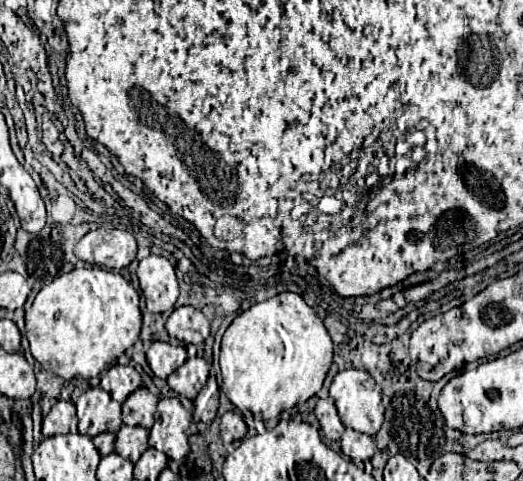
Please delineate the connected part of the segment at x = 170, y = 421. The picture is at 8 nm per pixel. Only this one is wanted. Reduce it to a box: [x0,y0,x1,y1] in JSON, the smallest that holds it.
[150,398,192,460]

